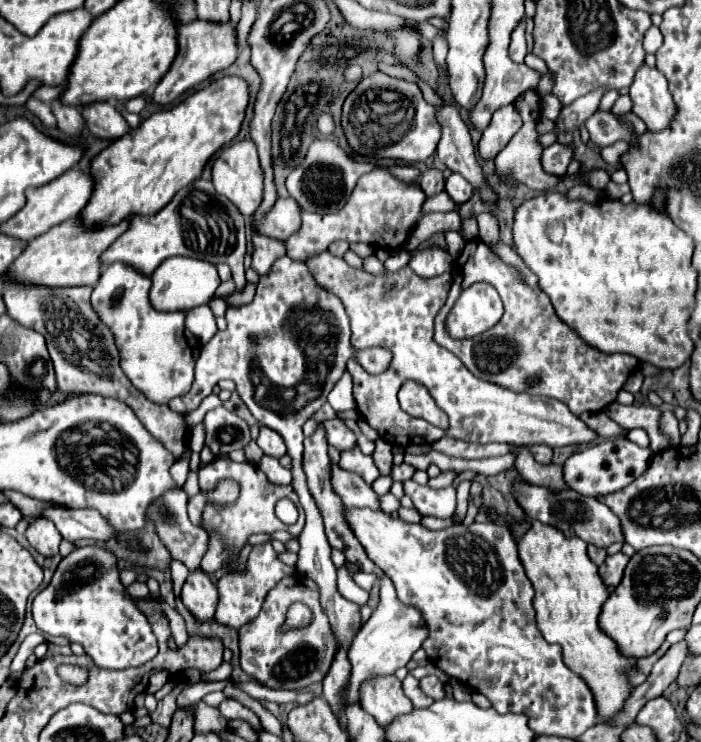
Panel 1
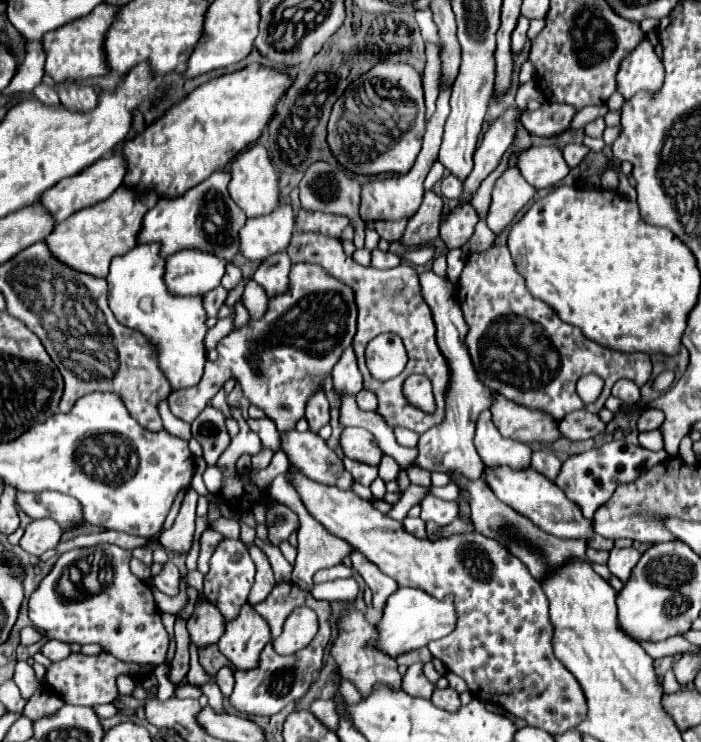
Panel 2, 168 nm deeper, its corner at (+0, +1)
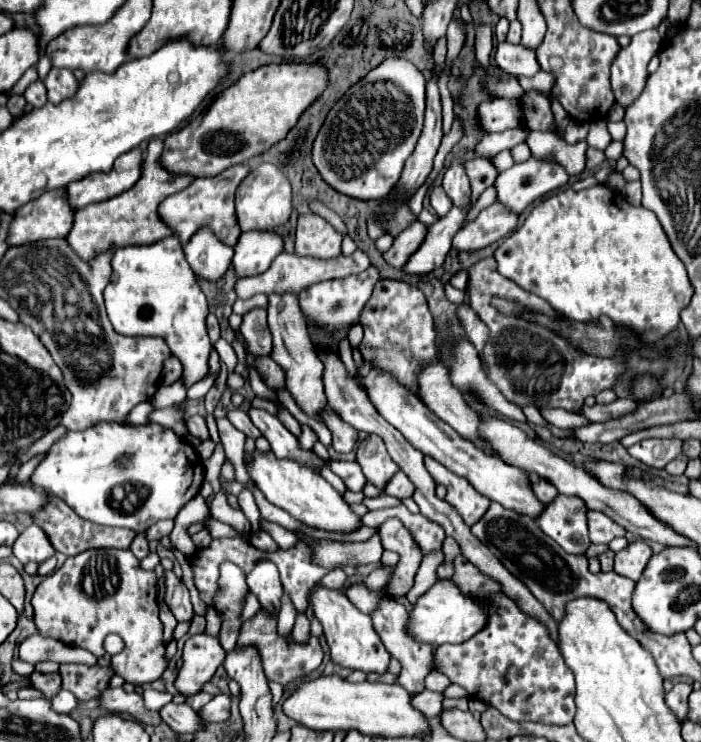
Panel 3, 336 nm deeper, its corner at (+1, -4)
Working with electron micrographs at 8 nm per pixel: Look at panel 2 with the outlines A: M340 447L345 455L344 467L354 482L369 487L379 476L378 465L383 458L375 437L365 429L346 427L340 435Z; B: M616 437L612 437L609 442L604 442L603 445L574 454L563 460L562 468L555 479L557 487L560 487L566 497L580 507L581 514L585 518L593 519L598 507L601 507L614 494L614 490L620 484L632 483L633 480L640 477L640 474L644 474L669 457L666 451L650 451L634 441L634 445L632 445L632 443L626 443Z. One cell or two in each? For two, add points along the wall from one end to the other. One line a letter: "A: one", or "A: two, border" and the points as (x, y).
A: two, border (345, 456), (356, 461), (365, 462), (368, 465), (377, 466)
B: one

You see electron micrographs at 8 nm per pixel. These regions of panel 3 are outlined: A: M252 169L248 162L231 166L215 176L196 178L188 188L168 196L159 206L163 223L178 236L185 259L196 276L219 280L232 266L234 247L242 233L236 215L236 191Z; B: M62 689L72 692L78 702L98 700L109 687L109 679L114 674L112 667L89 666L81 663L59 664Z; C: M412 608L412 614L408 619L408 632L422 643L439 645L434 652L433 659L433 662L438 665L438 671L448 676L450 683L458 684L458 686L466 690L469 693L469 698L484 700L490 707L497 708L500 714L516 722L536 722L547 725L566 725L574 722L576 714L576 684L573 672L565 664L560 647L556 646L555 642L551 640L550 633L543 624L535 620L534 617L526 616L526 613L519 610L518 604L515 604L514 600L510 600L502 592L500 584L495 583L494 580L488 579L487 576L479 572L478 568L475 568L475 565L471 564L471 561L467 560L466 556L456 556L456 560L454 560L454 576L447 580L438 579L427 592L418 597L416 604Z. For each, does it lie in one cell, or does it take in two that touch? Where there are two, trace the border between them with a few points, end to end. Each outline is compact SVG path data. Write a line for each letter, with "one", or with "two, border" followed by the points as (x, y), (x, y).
A: two, border (183, 245), (202, 226), (208, 226), (224, 243), (234, 246)
B: one
C: two, border (450, 578), (468, 595), (495, 607), (488, 613), (485, 626), (469, 639), (439, 645)

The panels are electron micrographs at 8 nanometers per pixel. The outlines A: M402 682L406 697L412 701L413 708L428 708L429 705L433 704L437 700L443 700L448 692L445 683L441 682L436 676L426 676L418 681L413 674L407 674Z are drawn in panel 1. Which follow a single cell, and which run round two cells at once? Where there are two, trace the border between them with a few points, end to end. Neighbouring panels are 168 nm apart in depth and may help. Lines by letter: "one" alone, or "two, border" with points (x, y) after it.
A: two, border (419, 681), (419, 687), (435, 700)

